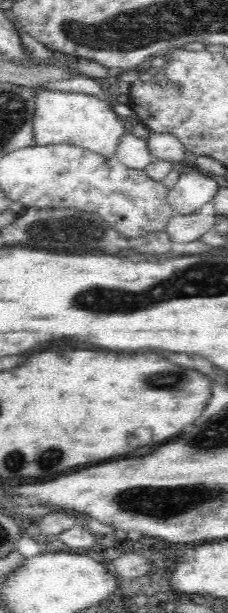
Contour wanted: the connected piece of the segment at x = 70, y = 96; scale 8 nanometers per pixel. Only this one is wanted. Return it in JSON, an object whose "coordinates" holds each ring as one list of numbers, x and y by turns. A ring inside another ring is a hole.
{"coordinates":[[40,89,35,93,34,105,34,145,77,145,102,157,110,157,115,155,116,148,125,135,124,124,113,111,113,104,98,94,62,93]]}

